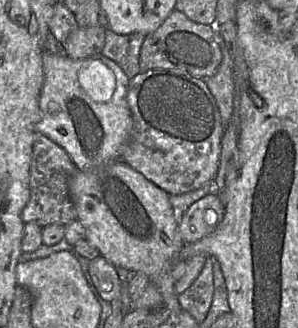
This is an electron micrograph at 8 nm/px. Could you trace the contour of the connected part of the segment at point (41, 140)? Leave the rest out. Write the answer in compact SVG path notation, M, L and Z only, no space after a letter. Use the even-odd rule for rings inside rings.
M40 132L35 133L32 146L29 177L29 201L21 212L21 219L25 223L36 223L42 228L52 224L66 225L77 220L77 213L69 192L69 182L75 171L75 164L65 150L57 143Z

